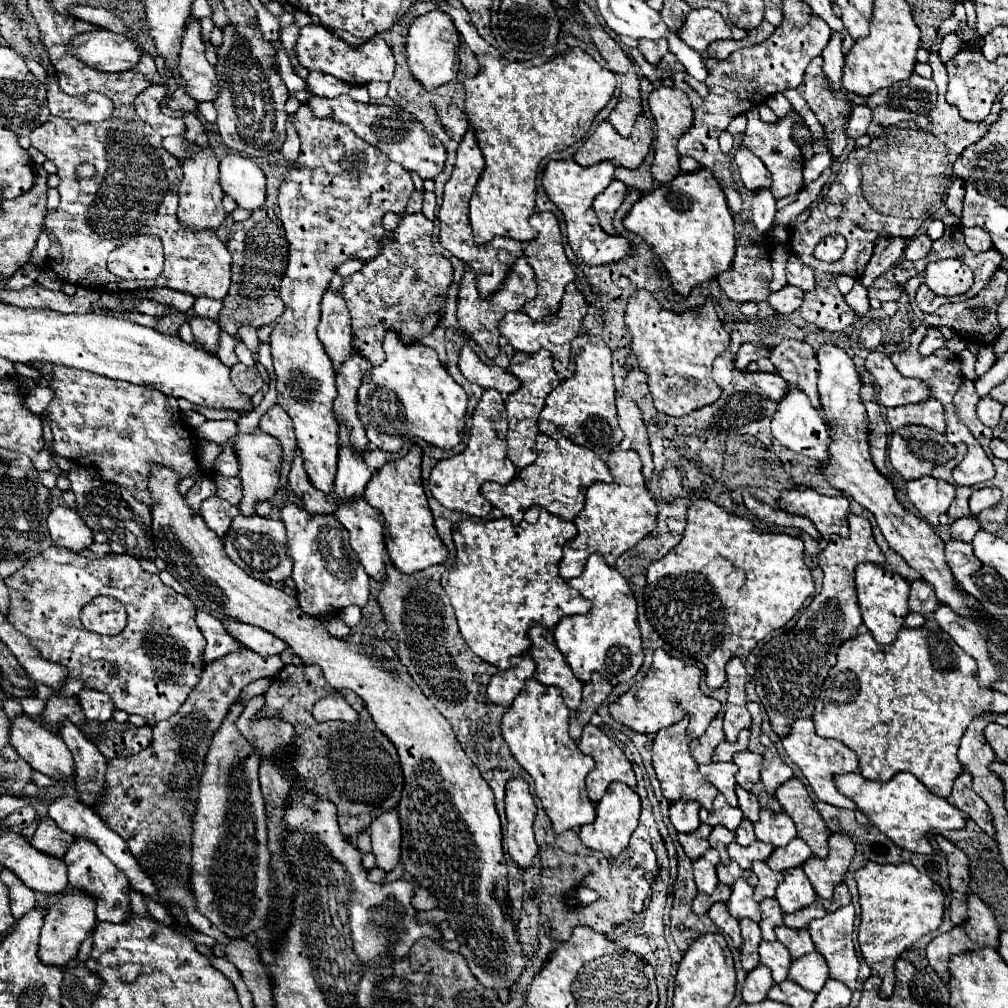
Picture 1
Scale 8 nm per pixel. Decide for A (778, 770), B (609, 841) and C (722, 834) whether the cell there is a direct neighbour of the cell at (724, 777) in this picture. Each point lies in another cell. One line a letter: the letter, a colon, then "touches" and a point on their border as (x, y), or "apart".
A: apart
B: apart
C: apart

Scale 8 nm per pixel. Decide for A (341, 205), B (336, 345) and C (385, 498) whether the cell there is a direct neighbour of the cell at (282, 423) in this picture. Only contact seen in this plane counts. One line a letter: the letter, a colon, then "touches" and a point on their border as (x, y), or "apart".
A: touches (291, 422)
B: apart
C: apart

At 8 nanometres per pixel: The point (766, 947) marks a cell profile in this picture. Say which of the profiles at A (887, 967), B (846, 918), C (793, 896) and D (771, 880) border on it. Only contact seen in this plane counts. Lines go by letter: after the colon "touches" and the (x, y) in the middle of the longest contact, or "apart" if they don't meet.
A: apart
B: apart
C: apart
D: apart

